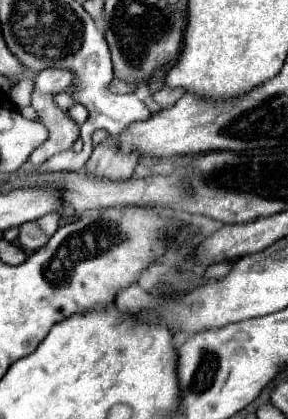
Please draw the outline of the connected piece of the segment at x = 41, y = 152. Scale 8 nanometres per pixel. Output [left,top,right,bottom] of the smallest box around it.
[29,91,79,165]

